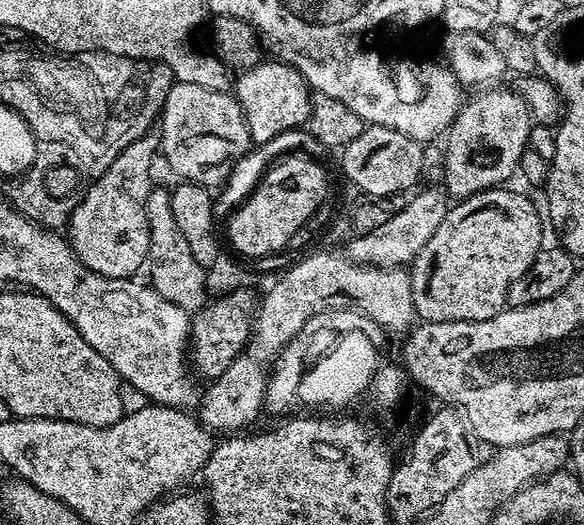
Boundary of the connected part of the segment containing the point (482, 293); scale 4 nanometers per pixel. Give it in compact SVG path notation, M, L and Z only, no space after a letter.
M510 188L482 190L479 194L474 194L470 198L455 201L453 205L447 209L444 220L440 220L440 228L436 228L436 233L433 234L432 240L428 240L428 244L424 244L423 250L414 258L408 273L410 275L410 283L412 284L414 313L422 322L479 322L480 320L488 320L492 316L496 316L507 305L506 297L508 296L508 288L512 288L512 284L516 284L516 280L520 280L520 276L524 276L524 272L528 272L532 260L536 260L538 251L543 249L543 215L542 218L538 215L537 208L534 207L524 195L517 194L514 190L506 189Z

